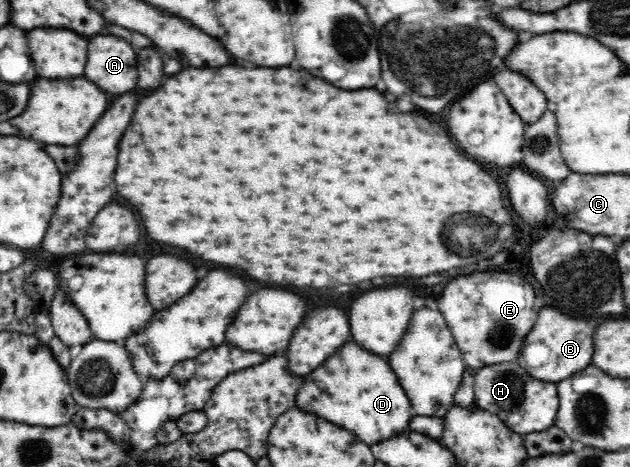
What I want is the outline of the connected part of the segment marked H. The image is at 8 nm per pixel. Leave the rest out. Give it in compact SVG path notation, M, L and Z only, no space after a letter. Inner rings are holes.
M517 361L479 368L473 375L473 389L474 406L498 415L501 422L517 434L543 432L554 427L560 405L556 383L533 378ZM517 415L519 423L511 423Z

